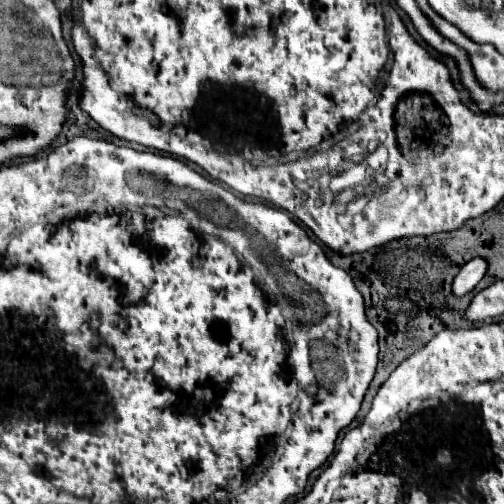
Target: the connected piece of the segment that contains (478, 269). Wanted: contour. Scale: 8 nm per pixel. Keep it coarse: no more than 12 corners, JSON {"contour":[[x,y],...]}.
{"contour":[[484,258],[466,262],[452,280],[452,296],[462,298],[484,278]]}

